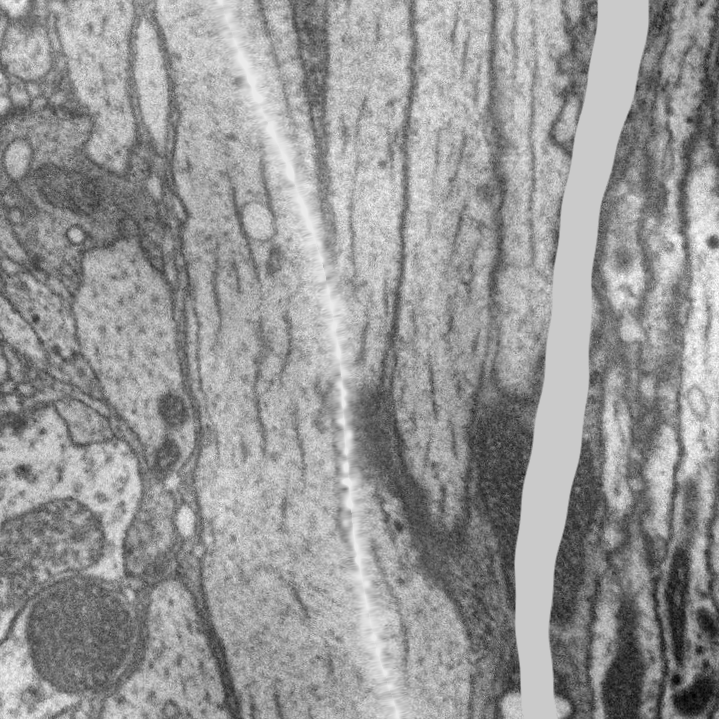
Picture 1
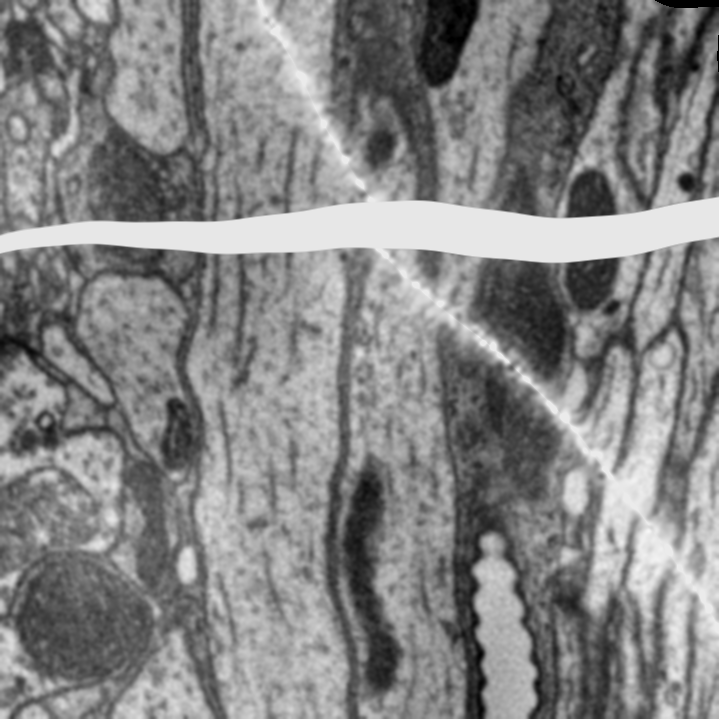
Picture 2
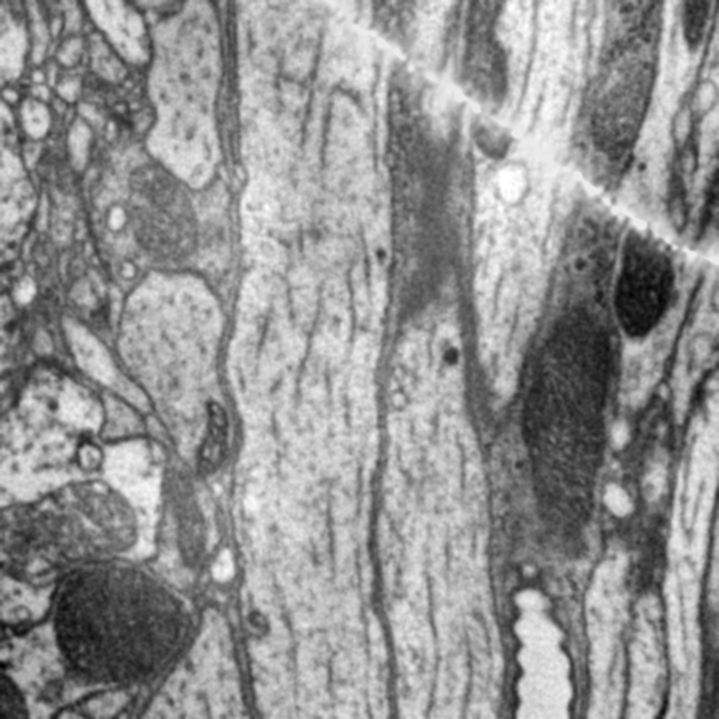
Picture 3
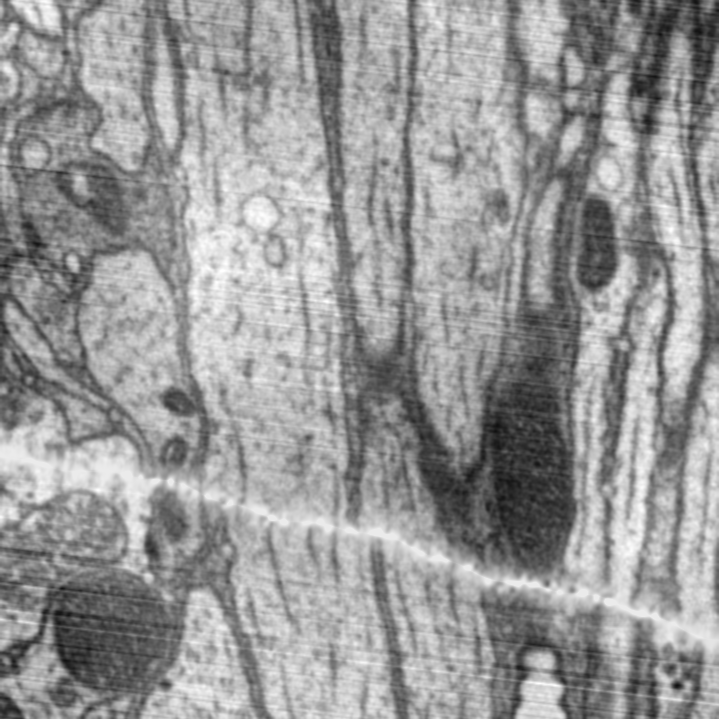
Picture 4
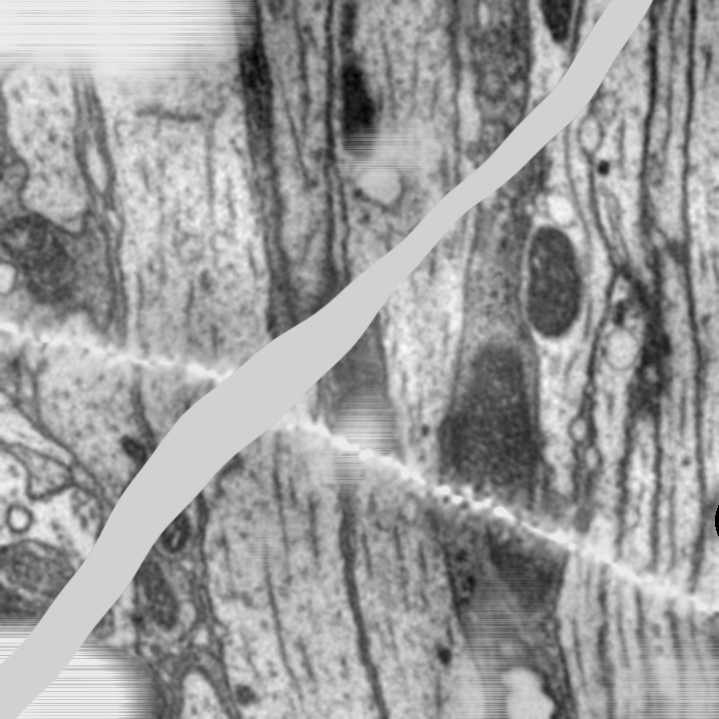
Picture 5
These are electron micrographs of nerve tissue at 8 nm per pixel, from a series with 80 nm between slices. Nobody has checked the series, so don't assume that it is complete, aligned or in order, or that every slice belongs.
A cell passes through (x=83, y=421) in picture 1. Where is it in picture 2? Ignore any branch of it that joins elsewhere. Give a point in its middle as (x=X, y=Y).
(x=83, y=412)

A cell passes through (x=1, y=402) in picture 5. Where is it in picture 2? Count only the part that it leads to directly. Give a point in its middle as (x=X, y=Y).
(x=59, y=350)

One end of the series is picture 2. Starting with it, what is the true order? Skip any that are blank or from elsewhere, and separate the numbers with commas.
2, 3, 5, 4, 1

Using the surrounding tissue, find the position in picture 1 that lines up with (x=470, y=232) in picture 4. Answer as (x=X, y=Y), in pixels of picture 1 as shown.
(x=459, y=225)

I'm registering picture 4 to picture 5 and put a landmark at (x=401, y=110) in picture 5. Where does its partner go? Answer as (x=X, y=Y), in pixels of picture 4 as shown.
(x=474, y=84)

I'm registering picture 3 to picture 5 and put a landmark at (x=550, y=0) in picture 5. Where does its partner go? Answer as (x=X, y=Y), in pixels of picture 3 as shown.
(x=688, y=14)

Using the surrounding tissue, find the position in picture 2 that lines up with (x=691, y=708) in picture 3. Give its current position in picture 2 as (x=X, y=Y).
(x=655, y=711)

